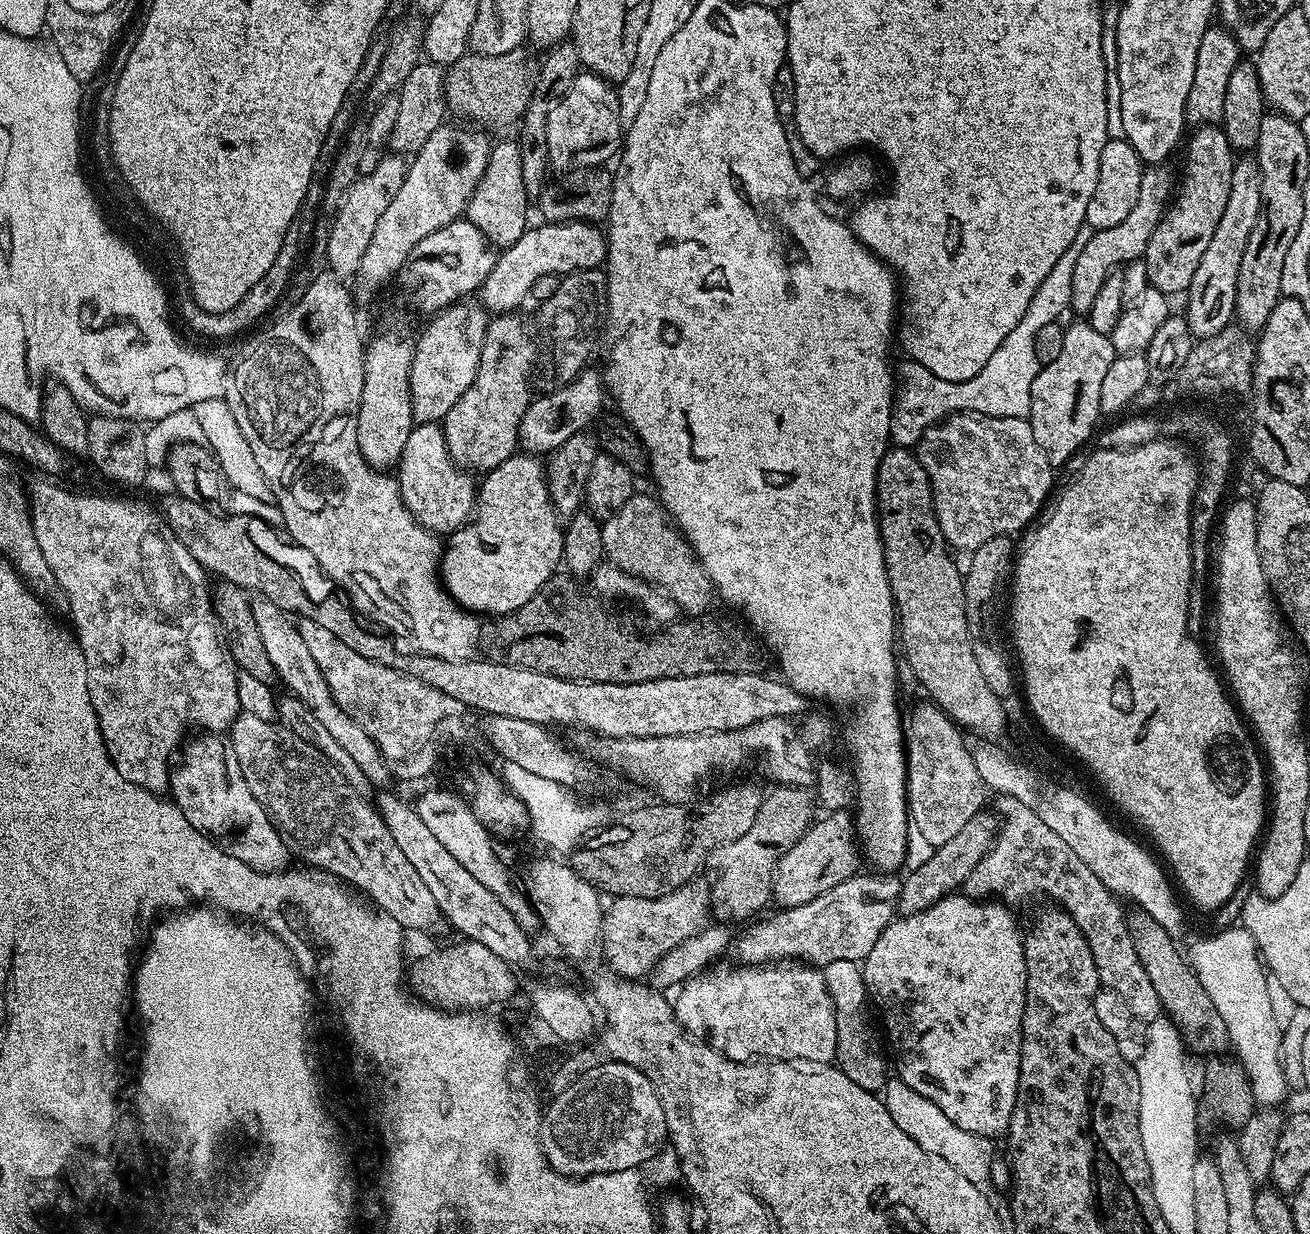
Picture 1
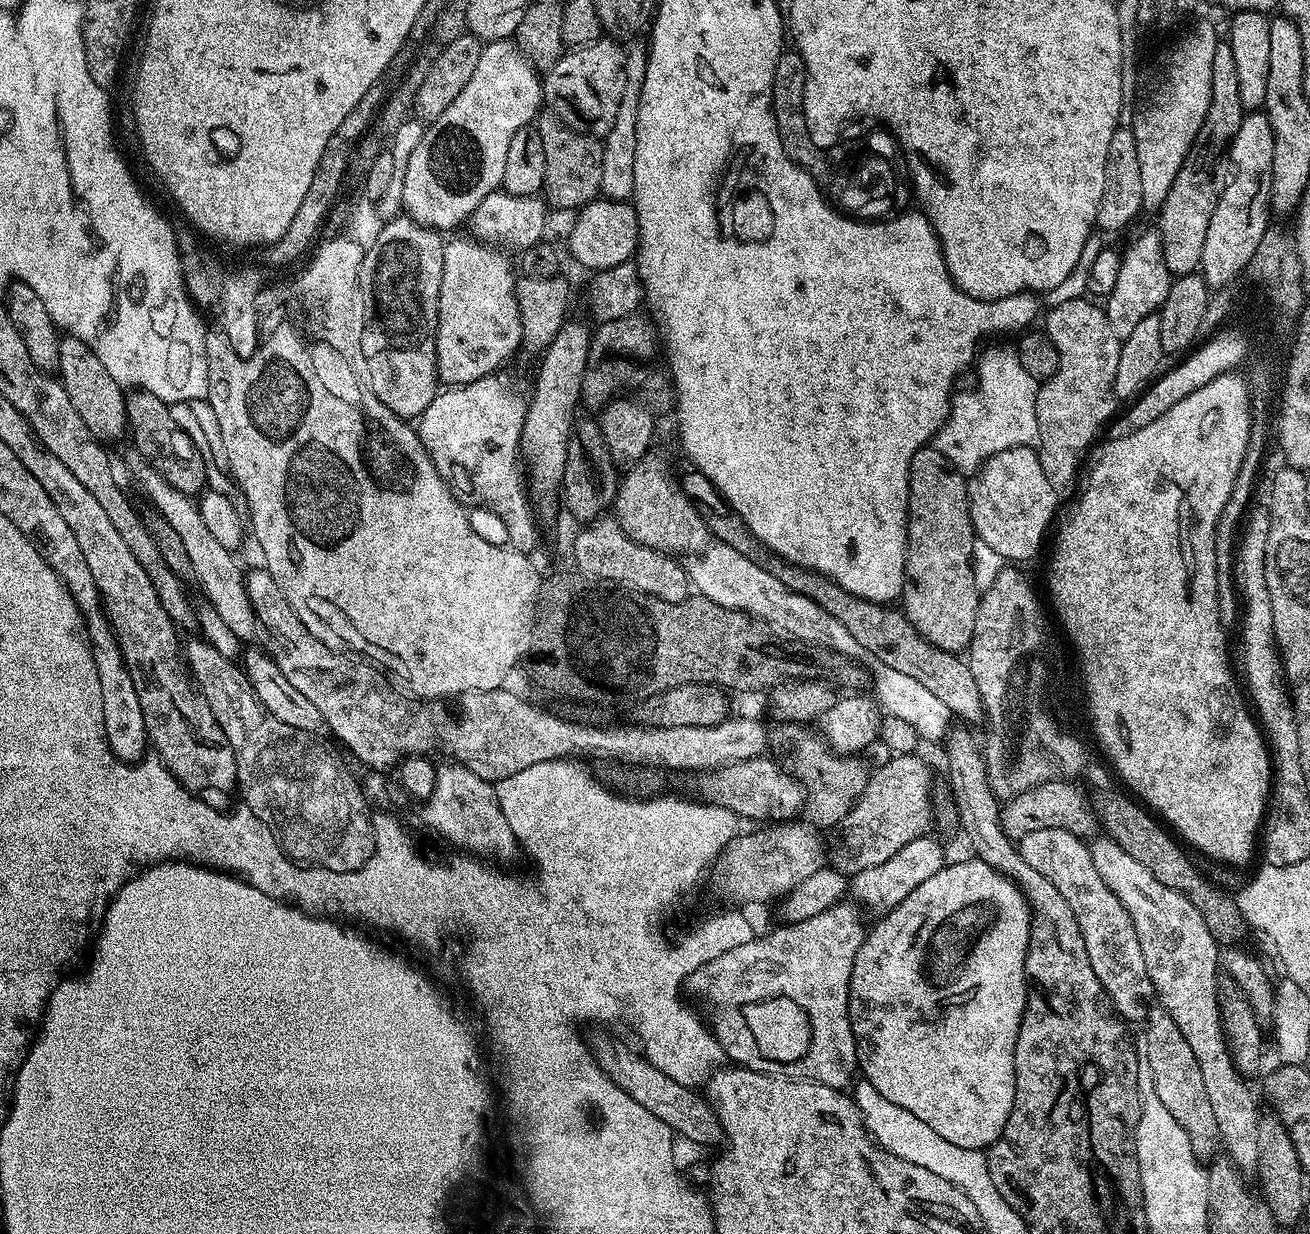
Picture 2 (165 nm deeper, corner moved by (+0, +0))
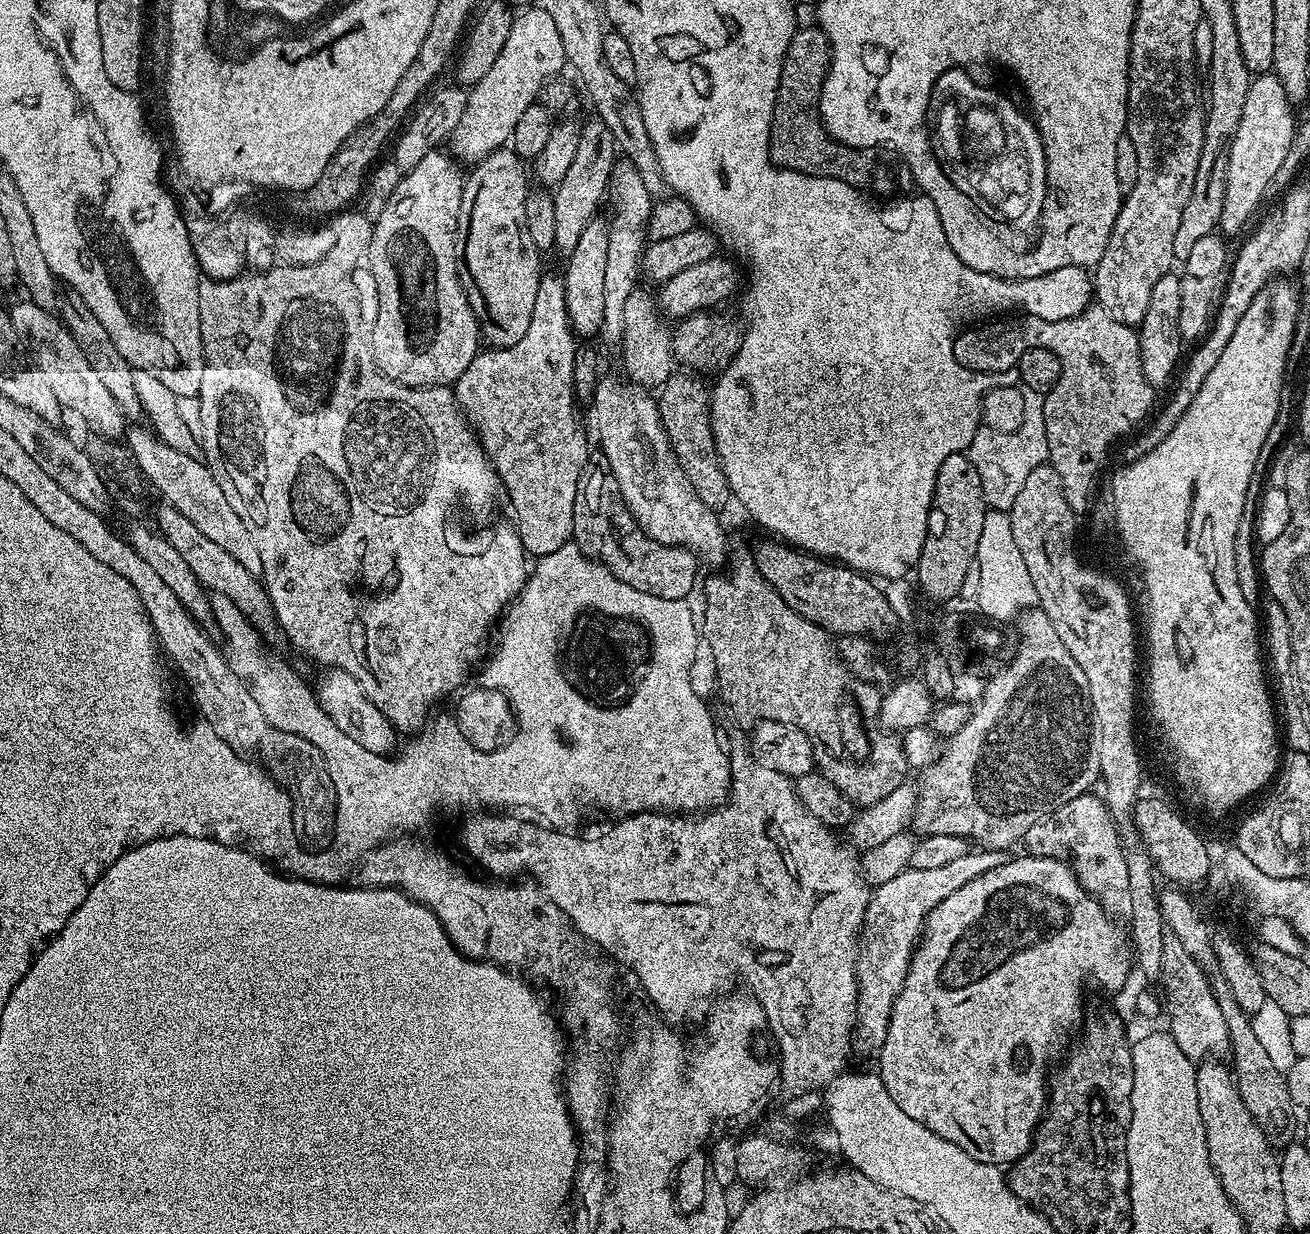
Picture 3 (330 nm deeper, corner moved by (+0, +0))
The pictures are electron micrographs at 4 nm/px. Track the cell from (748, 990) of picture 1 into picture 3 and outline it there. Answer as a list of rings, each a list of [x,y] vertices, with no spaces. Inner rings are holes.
[[[980,848],[979,850],[969,850],[962,854],[962,858],[957,858],[955,862],[950,862],[946,866],[938,866],[934,870],[918,870],[911,866],[905,868],[897,877],[890,879],[884,885],[878,885],[868,898],[868,909],[864,915],[864,926],[862,929],[862,943],[858,949],[858,959],[856,961],[856,975],[860,986],[860,995],[856,1001],[856,1023],[858,1025],[858,1044],[864,1048],[873,1045],[879,1046],[884,1042],[884,1031],[888,1029],[888,1019],[892,1013],[892,1007],[896,1001],[896,996],[902,990],[904,979],[908,973],[908,964],[912,960],[912,953],[916,950],[916,945],[924,930],[924,919],[942,902],[942,898],[950,898],[954,890],[966,886],[978,874],[986,874],[986,870],[994,870],[994,866],[1002,866],[1010,859],[1007,851],[996,851],[994,849]]]

